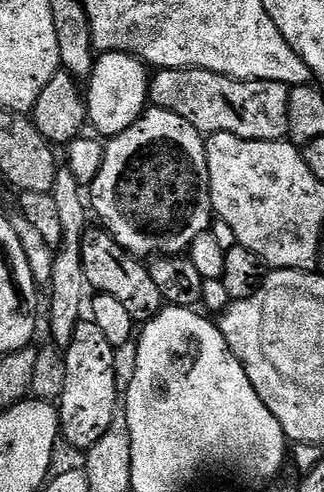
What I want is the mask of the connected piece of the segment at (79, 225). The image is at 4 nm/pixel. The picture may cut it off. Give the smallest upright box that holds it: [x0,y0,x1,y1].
[45,167,89,347]

